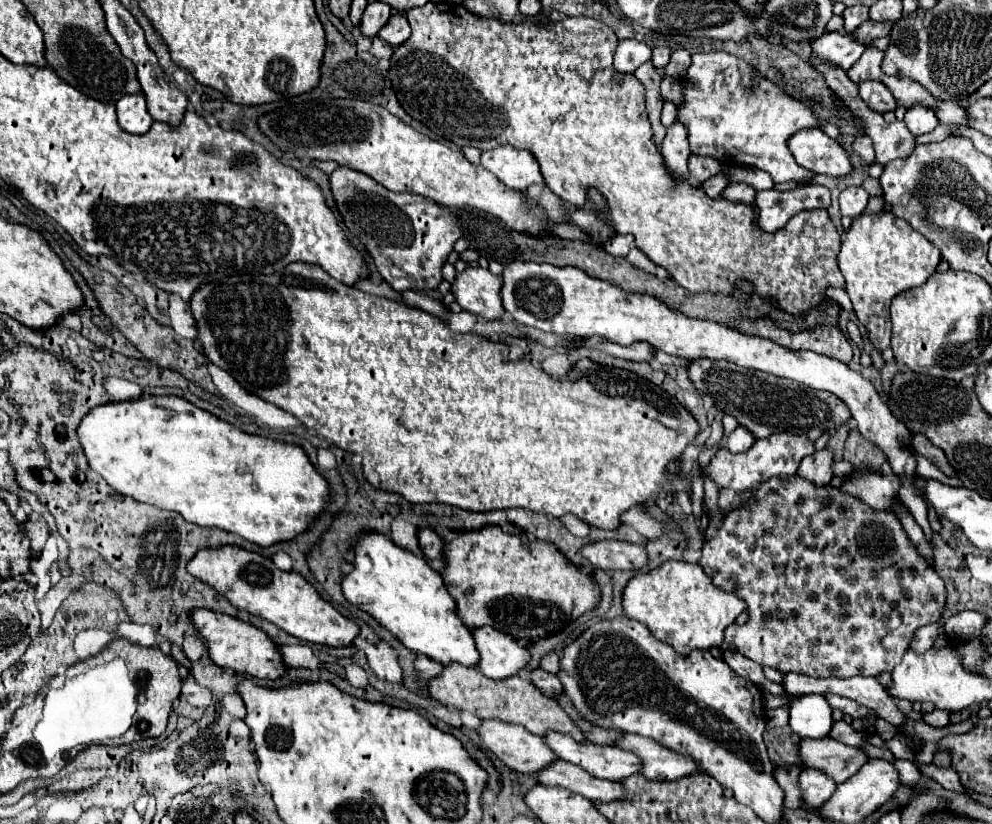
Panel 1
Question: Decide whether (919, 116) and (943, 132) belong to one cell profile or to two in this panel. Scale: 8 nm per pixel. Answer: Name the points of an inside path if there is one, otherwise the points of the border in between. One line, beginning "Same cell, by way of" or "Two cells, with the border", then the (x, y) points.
Two cells, with the border (916, 136), (930, 133), (931, 131), (933, 131), (933, 129), (935, 129), (935, 127), (937, 127), (937, 125), (940, 124)

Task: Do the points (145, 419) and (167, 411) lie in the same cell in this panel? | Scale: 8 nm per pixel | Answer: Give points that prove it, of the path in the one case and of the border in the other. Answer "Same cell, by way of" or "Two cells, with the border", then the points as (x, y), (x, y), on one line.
Same cell, by way of (157, 418)

